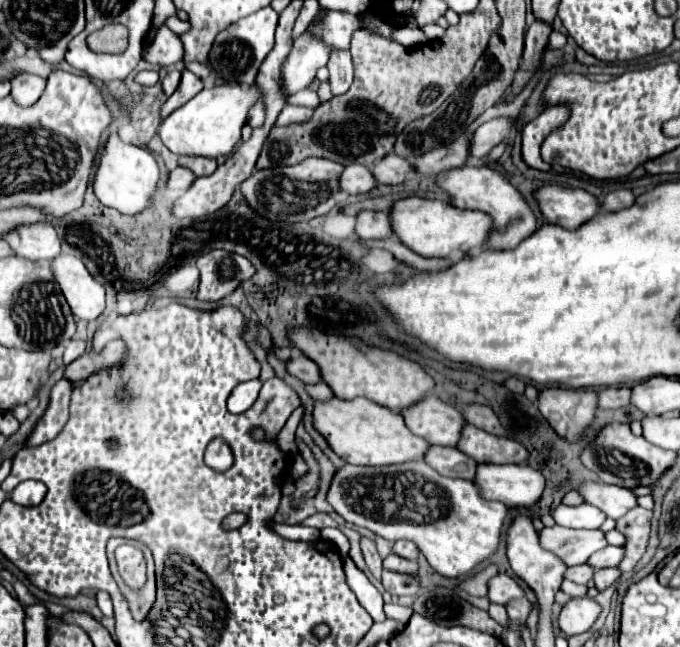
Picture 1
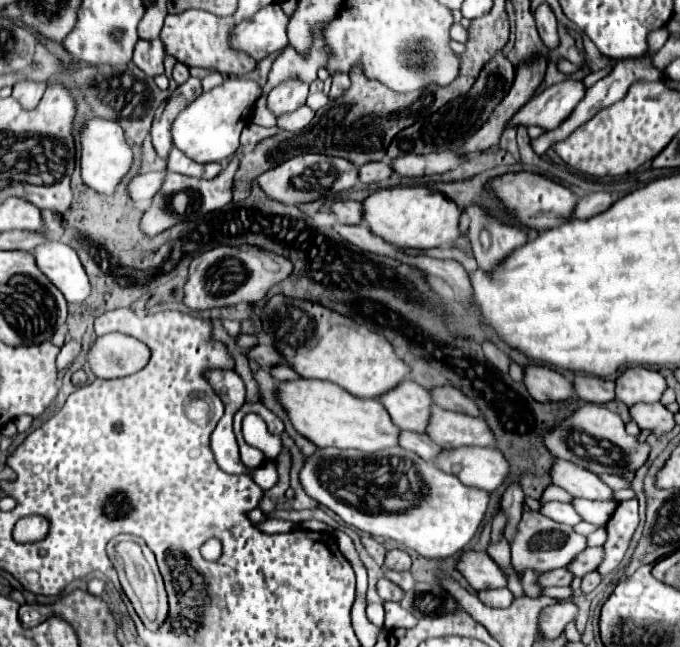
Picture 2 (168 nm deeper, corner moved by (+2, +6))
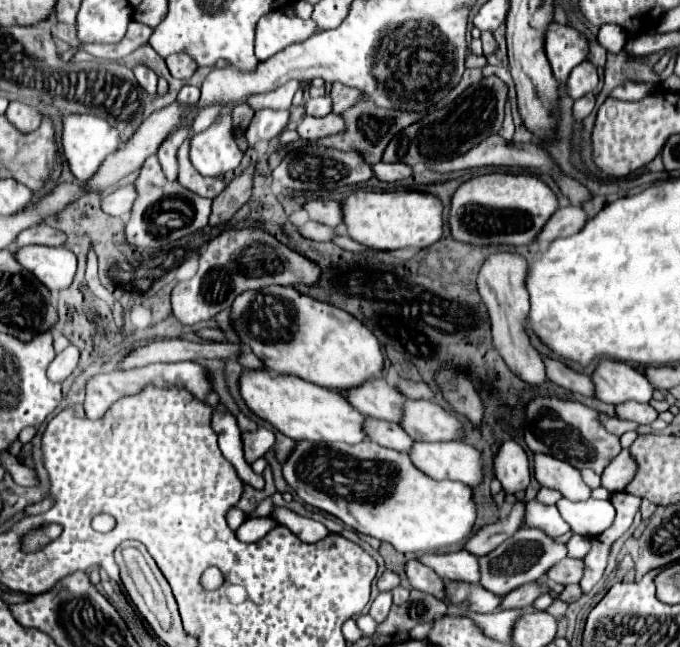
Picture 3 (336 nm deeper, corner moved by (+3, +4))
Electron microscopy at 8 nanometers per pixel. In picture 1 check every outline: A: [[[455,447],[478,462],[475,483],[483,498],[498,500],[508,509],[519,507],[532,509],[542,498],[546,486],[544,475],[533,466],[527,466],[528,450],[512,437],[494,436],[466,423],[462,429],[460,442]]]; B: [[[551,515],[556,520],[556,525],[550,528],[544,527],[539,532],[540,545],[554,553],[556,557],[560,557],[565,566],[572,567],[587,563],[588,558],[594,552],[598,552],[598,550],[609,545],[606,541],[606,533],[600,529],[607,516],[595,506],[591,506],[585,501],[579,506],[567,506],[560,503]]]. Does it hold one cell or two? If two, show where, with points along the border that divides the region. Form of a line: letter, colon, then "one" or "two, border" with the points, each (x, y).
A: two, border (526, 463), (506, 462), (498, 464), (484, 462), (479, 465)
B: two, border (556, 525), (578, 528), (599, 529)

